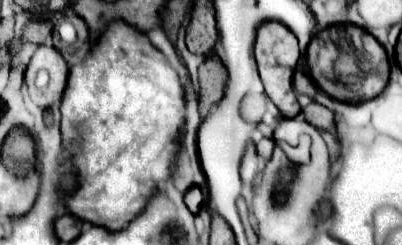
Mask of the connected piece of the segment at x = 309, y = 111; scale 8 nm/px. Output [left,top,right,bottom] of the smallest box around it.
[303,100,335,130]

